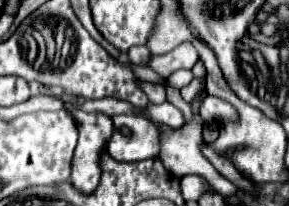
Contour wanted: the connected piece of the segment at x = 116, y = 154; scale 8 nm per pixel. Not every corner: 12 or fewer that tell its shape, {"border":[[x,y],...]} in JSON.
{"border":[[113,116],[109,154],[117,162],[155,158],[157,128],[147,118]]}

